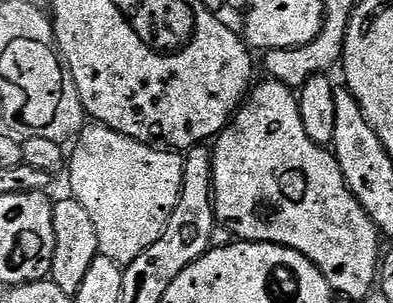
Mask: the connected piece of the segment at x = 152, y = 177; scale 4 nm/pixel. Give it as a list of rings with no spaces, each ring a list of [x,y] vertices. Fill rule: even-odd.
[[[88,123],[74,137],[75,149],[69,152],[69,168],[71,164],[71,192],[70,195],[81,206],[85,206],[89,218],[97,230],[99,255],[113,258],[121,266],[131,264],[167,228],[169,214],[177,206],[181,198],[181,178],[183,177],[183,156],[178,151],[168,150],[155,144],[143,144],[140,140],[129,138],[117,130],[104,124]]]

